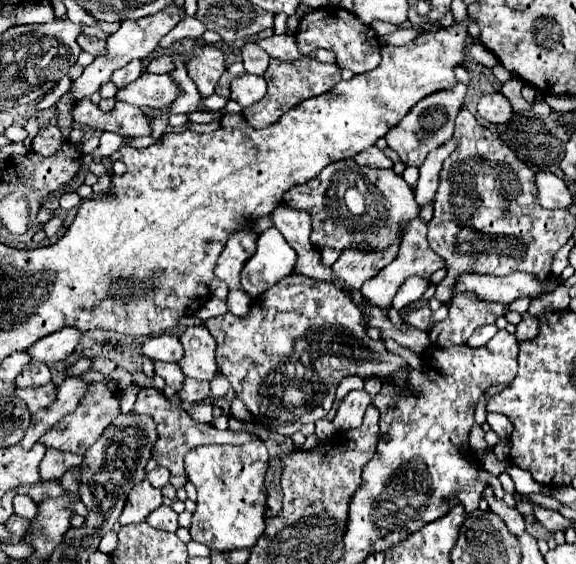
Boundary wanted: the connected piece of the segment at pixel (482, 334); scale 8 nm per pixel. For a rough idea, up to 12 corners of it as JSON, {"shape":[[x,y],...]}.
{"shape":[[496,324],[478,328],[468,340],[472,348],[488,344],[496,332]]}

